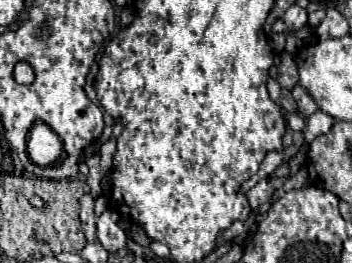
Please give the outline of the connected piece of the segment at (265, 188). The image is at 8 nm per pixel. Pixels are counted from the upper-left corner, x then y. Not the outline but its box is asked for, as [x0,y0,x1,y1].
[246,179,272,209]

